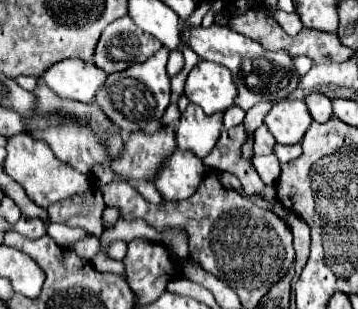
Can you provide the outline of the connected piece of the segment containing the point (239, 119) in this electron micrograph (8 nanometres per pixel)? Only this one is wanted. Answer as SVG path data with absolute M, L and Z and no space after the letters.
M236 105L232 106L230 110L226 110L226 112L224 112L224 128L232 128L232 126L242 124L242 122L244 122L244 116L246 116L246 112L244 112L242 108L238 108Z

